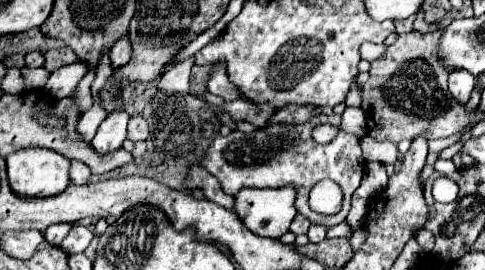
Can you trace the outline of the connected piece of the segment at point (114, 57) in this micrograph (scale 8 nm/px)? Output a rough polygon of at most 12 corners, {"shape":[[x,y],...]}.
{"shape":[[120,38],[110,52],[114,68],[130,60],[128,38]]}

